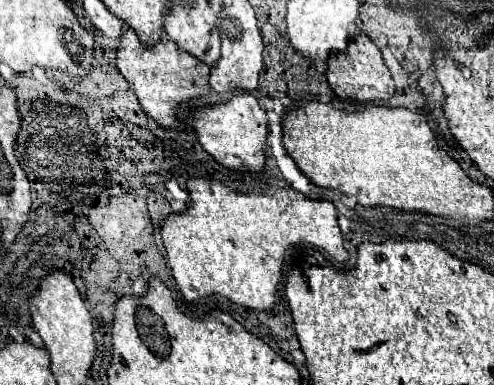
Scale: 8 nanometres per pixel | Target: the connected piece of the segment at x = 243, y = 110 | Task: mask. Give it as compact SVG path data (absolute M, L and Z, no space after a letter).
M236 94L226 104L196 110L192 116L192 126L198 134L202 148L214 156L214 160L236 172L264 172L266 170L266 136L268 136L268 116L260 108L252 94Z

